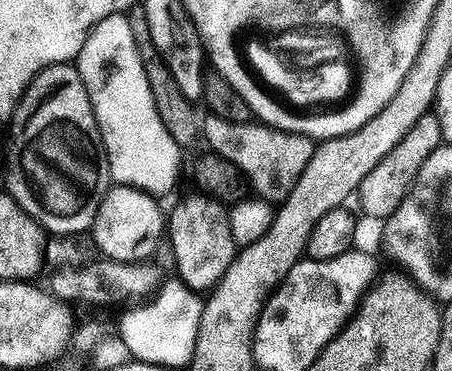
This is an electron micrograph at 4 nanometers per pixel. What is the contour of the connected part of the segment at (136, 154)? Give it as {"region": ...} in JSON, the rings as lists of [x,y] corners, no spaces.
{"region":[[[127,16],[107,17],[93,29],[89,29],[86,43],[82,43],[82,51],[76,57],[74,64],[82,75],[82,83],[86,83],[86,91],[94,107],[100,138],[104,144],[104,154],[108,157],[109,178],[115,184],[129,185],[153,195],[170,192],[176,185],[176,176],[180,173],[182,146],[174,143],[174,139],[170,139],[170,131],[166,131],[166,123],[162,123],[158,115],[158,107],[154,107],[150,79],[146,79],[146,67],[142,63],[142,55],[138,55],[138,47],[134,43],[134,31],[130,27]]]}

